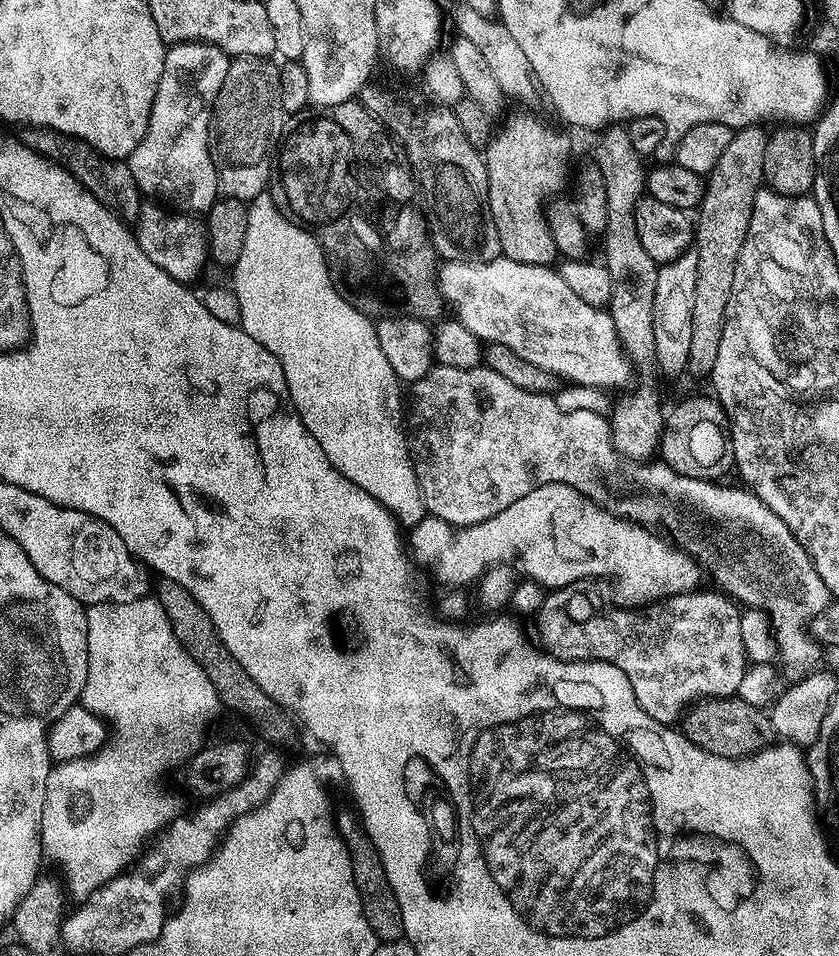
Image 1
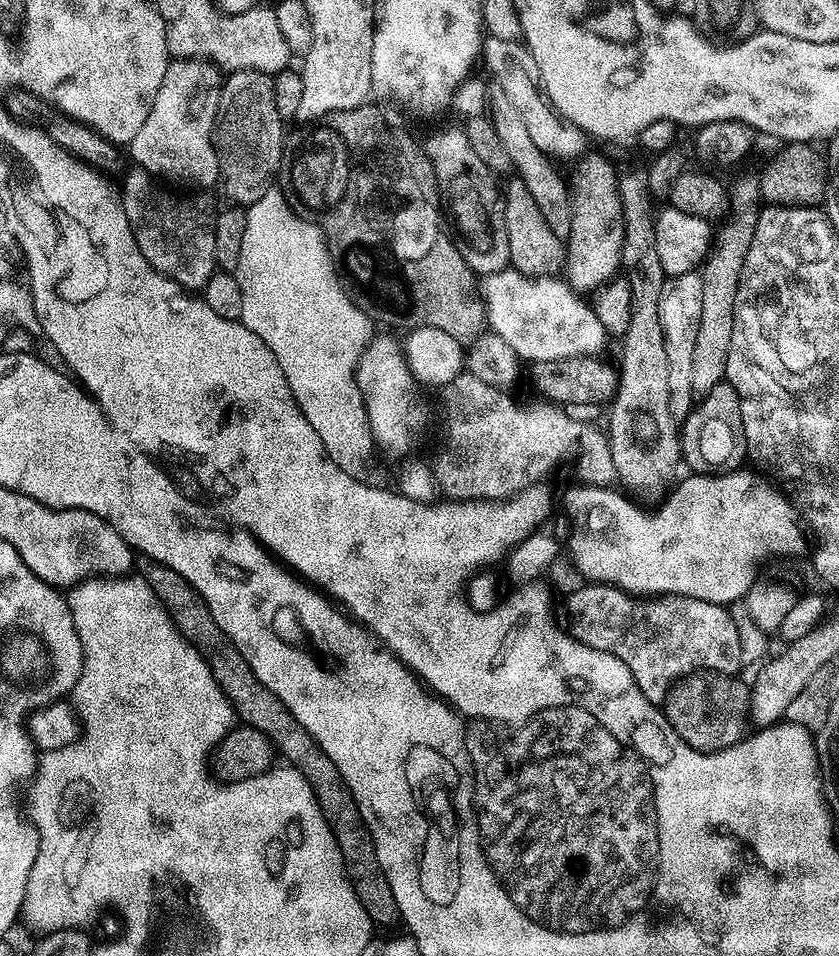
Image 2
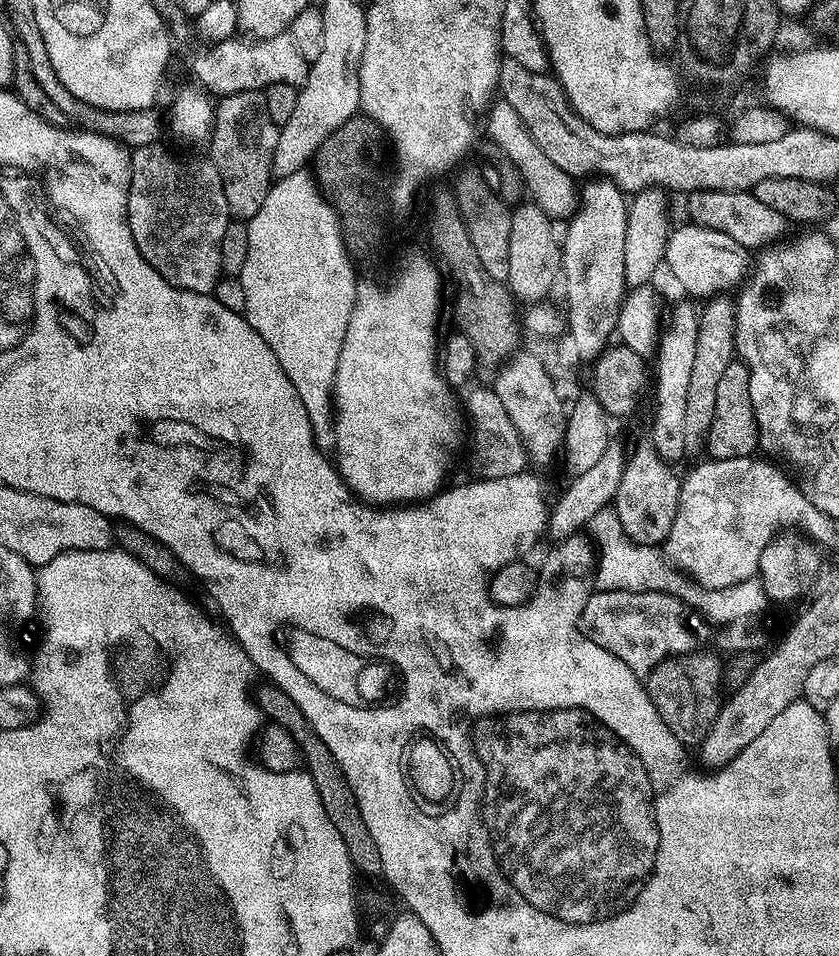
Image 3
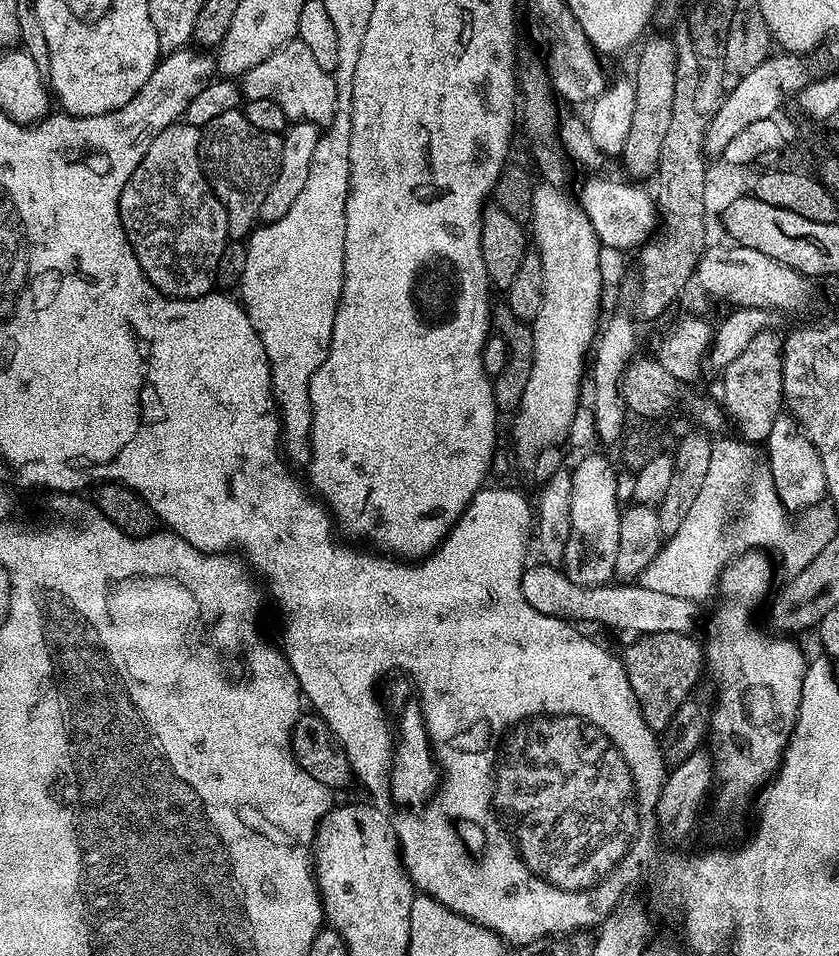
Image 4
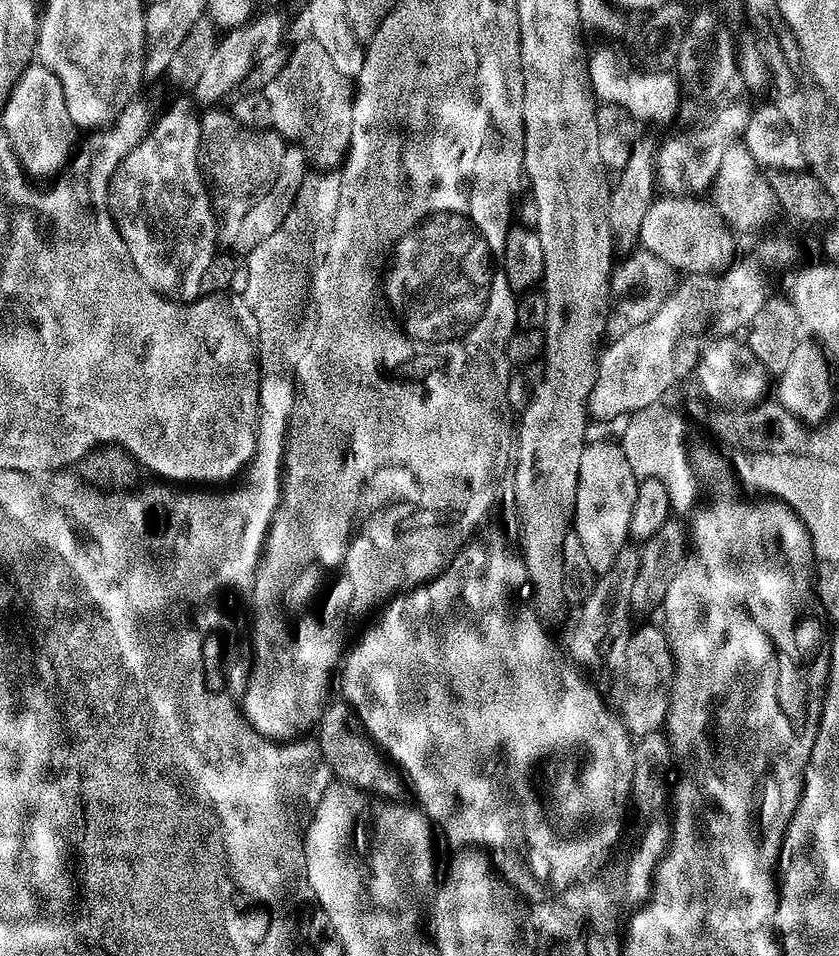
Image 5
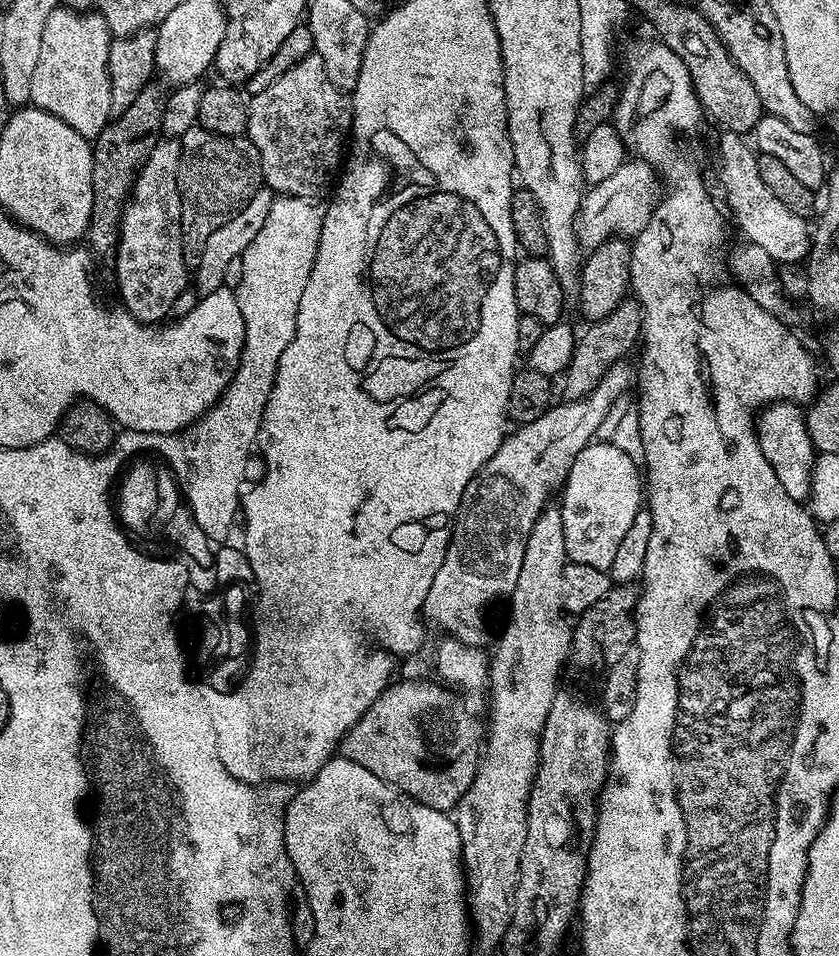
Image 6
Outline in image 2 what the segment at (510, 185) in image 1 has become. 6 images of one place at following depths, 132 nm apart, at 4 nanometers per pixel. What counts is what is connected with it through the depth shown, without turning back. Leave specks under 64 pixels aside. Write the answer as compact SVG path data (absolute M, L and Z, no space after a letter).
M512 178L507 181L508 192L503 193L504 217L506 218L506 238L510 242L509 265L523 276L535 278L537 276L561 275L566 264L566 244L550 230L550 225L542 218L534 197L530 195L527 183L523 179Z

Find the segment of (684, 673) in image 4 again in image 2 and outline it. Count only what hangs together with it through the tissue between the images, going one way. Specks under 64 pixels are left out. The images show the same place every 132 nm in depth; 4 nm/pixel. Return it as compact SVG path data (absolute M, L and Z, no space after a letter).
M701 670L689 672L673 684L664 699L662 711L682 742L699 752L720 752L741 740L740 727L744 720L746 724L746 713L750 708L750 688L736 679L740 678Z

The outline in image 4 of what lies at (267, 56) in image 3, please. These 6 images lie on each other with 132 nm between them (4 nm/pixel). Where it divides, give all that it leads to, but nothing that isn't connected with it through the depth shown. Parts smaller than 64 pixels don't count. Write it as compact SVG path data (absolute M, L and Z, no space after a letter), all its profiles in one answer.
M300 39L282 45L266 62L258 62L245 72L238 87L245 101L273 100L282 106L290 122L327 126L335 112L335 78L333 73L318 66L318 58L310 54L310 46Z

